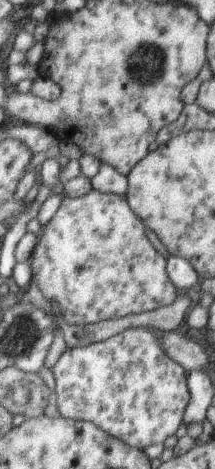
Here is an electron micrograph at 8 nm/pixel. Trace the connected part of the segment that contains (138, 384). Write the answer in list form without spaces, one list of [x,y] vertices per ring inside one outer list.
[[[136,327],[90,346],[67,348],[51,369],[60,414],[92,422],[140,450],[176,434],[190,404],[188,372],[164,352],[160,339],[151,328]]]

